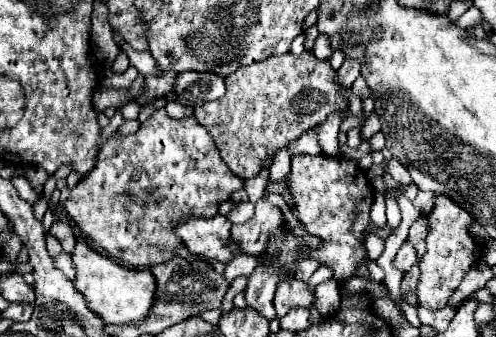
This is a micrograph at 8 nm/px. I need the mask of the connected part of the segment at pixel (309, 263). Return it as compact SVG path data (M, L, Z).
M310 257L303 258L298 263L298 269L295 273L295 278L306 282L319 266L320 263L317 260Z

